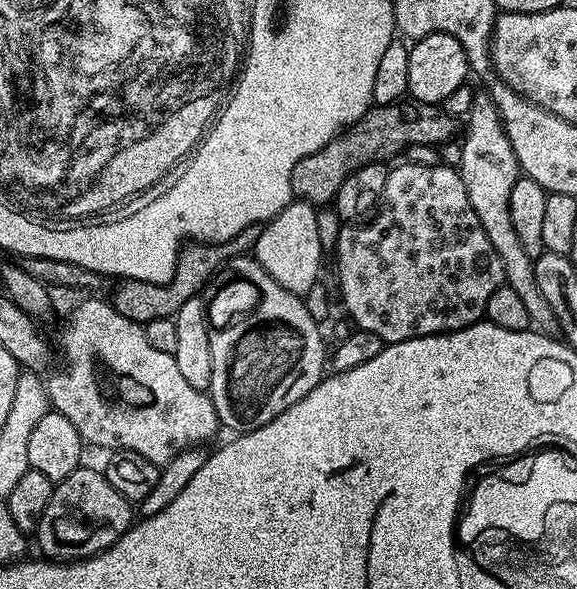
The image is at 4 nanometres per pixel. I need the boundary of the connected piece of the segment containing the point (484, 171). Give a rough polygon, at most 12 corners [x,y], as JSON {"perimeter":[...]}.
{"perimeter":[[474,91],[459,167],[505,284],[546,334],[557,315],[511,222],[522,175],[488,91]]}

